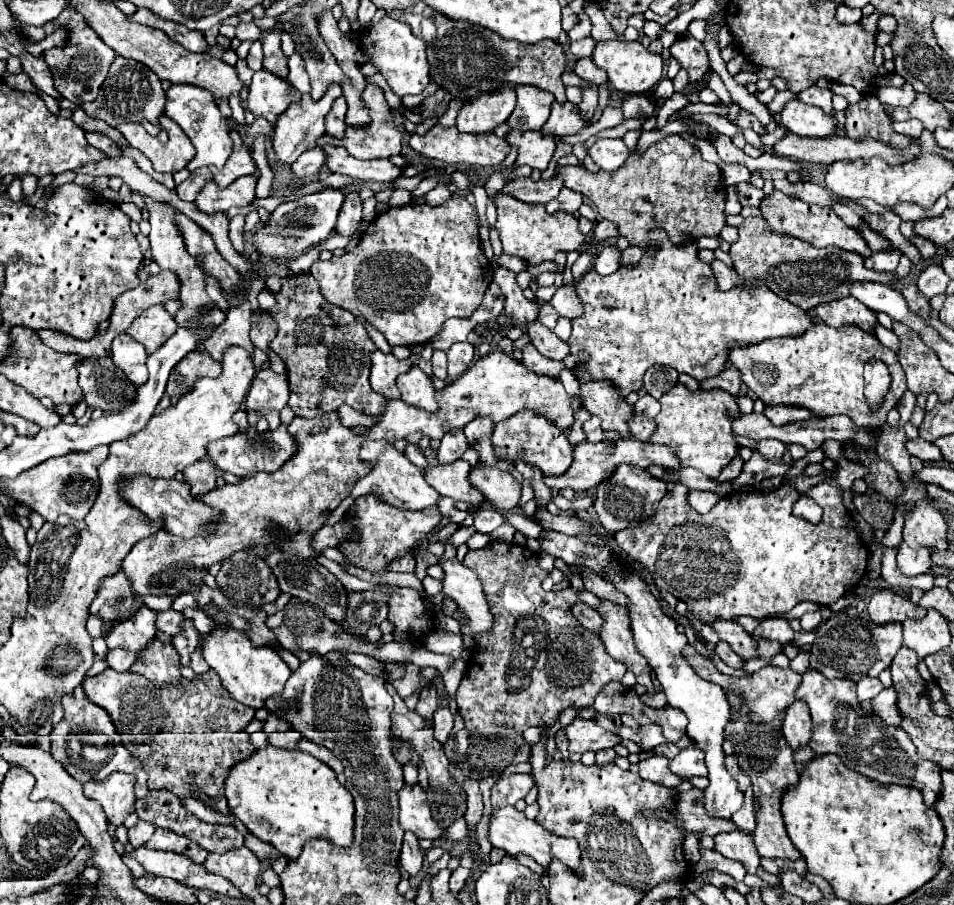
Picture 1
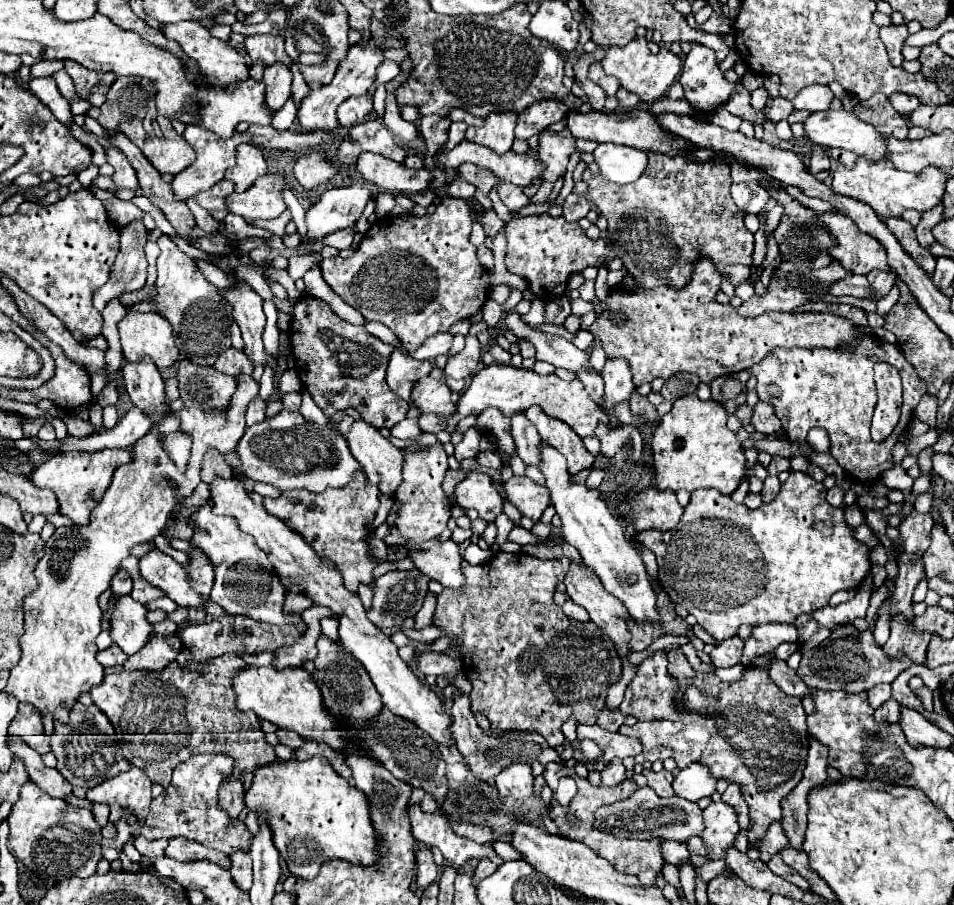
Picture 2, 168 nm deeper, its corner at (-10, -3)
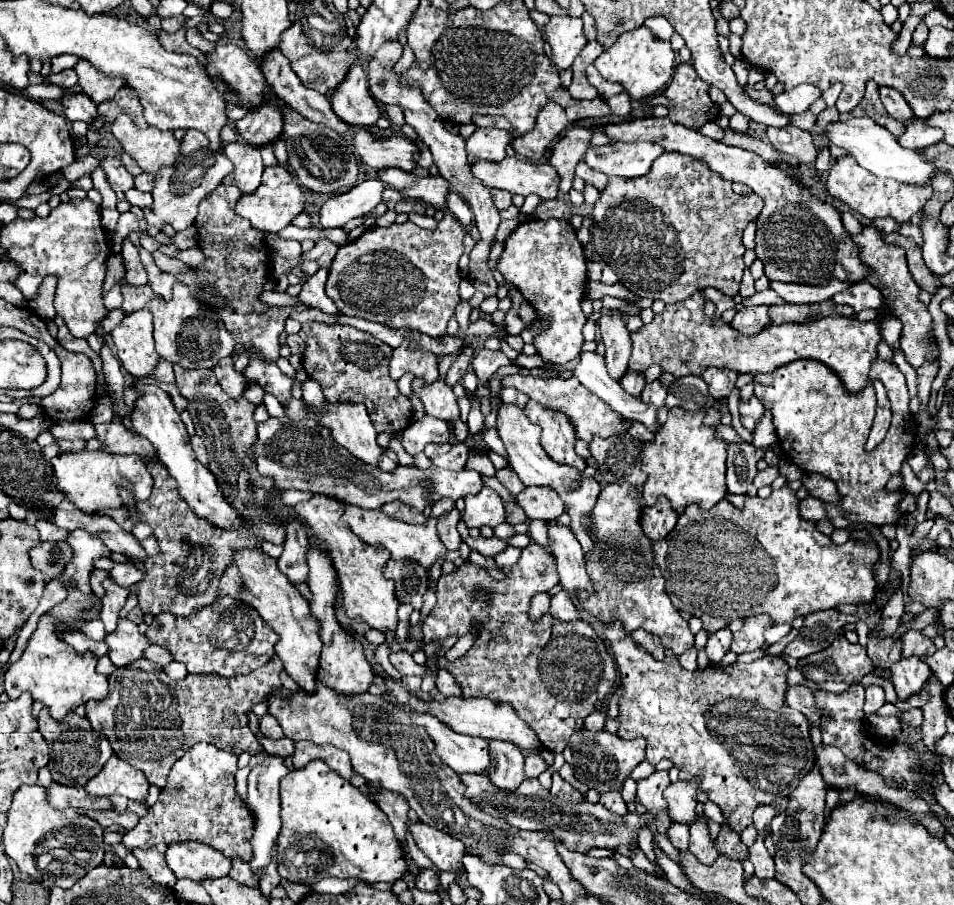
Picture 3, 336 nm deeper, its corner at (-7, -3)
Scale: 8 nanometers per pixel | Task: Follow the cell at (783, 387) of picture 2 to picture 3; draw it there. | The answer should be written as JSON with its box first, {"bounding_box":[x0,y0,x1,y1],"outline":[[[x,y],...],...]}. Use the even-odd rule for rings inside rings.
{"bounding_box":[753,358,915,526],"outline":[[[875,358],[871,362],[871,370],[869,370],[869,382],[863,388],[863,392],[857,394],[849,394],[841,382],[841,378],[823,362],[815,362],[815,360],[795,360],[789,362],[787,366],[779,366],[773,372],[767,374],[755,374],[753,376],[753,384],[755,384],[755,396],[761,400],[761,404],[773,414],[773,424],[775,424],[775,432],[779,436],[779,446],[781,450],[803,470],[807,472],[819,472],[831,480],[835,480],[839,494],[841,494],[841,508],[847,510],[847,518],[853,522],[871,522],[877,526],[883,524],[895,524],[899,520],[899,510],[897,504],[901,500],[899,494],[885,494],[885,484],[889,480],[889,476],[899,474],[901,470],[901,462],[907,458],[907,454],[911,452],[911,446],[915,442],[915,422],[913,422],[913,414],[909,410],[909,390],[905,384],[905,376],[903,372],[897,368],[895,362],[889,360],[881,360]],[[881,380],[887,386],[887,394],[891,400],[891,408],[893,408],[893,426],[887,432],[887,440],[883,440],[875,450],[867,452],[865,443],[875,416],[875,404],[873,404],[873,386],[871,382]]]}

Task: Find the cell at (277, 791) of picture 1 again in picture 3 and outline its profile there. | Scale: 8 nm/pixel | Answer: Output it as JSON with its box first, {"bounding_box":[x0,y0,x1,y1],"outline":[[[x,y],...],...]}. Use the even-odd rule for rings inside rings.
{"bounding_box":[277,760,407,884],"outline":[[[323,760],[291,770],[281,782],[283,828],[277,836],[277,864],[281,878],[299,884],[315,884],[325,876],[359,878],[365,882],[395,882],[407,874],[403,848],[399,846],[387,816],[359,788],[331,772]]]}

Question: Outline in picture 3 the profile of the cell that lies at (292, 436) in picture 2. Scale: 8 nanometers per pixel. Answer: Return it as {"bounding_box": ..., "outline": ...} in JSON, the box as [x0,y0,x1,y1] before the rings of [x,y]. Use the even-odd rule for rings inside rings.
{"bounding_box":[251,418,481,510],"outline":[[[269,418],[257,424],[257,440],[251,446],[253,462],[259,474],[273,478],[279,490],[305,490],[335,496],[355,506],[381,508],[391,500],[401,500],[417,510],[425,508],[427,498],[433,502],[449,496],[459,500],[467,494],[477,494],[481,490],[481,476],[475,470],[419,470],[417,466],[397,466],[397,470],[383,472],[381,468],[367,466],[359,458],[351,458],[343,446],[335,442],[331,430],[313,420],[291,420],[283,422],[279,418]]]}

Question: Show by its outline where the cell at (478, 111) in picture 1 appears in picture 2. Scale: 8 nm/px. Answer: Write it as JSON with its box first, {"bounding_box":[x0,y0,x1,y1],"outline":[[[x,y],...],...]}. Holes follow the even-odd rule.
{"bounding_box":[466,112,518,154],"outline":[[[512,112],[506,114],[490,114],[482,128],[468,128],[466,140],[486,146],[498,154],[504,154],[512,148],[514,142],[514,128],[518,116]]]}

